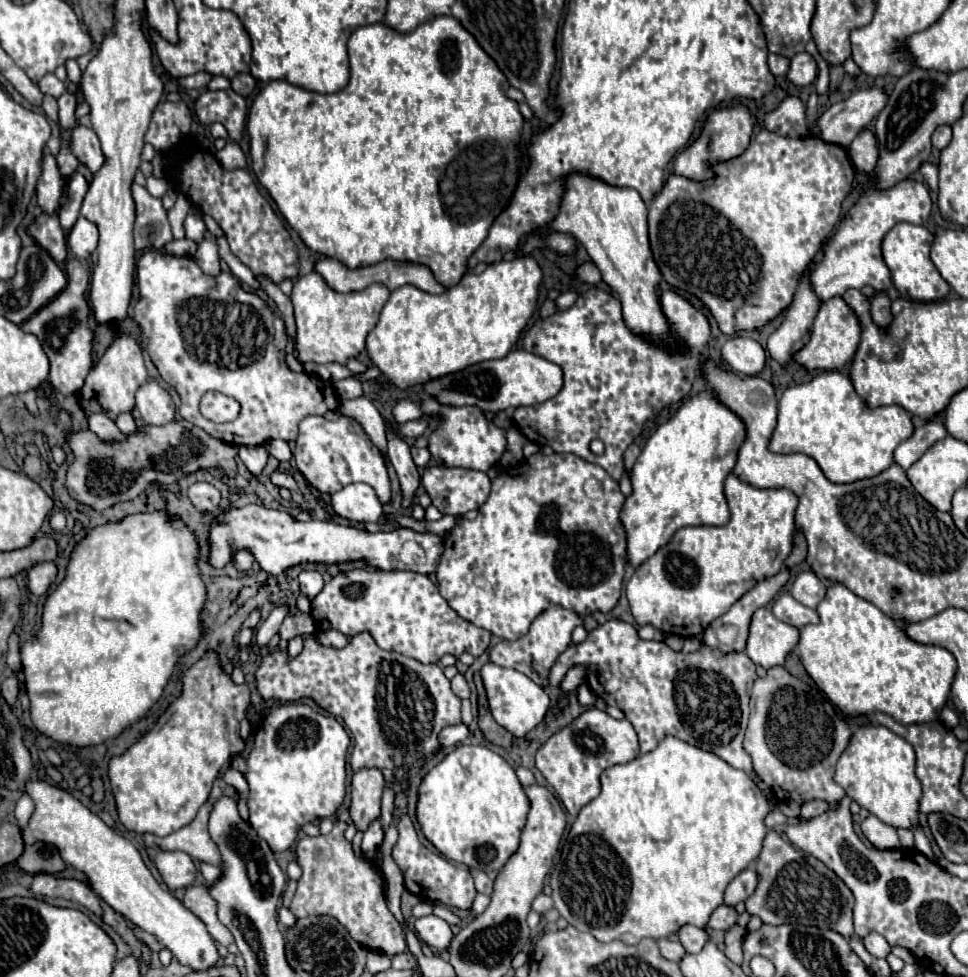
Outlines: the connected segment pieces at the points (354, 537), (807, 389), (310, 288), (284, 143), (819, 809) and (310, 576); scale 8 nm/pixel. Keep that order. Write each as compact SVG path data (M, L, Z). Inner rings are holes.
M244 505L240 509L228 507L212 519L208 563L214 569L222 569L240 549L250 551L260 569L270 575L280 575L302 563L336 565L352 561L364 561L380 571L414 571L422 575L432 575L436 573L436 565L440 563L440 553L444 553L444 543L434 533L418 533L408 527L372 533L362 527L316 519L302 523L286 511L266 509L262 505Z
M838 371L818 373L812 381L788 387L778 403L778 425L772 433L768 449L772 453L804 453L812 457L828 481L832 483L854 483L860 479L870 479L880 475L892 465L894 449L912 435L914 427L910 413L898 405L888 407L866 407L856 395L850 379Z
M308 273L294 281L292 289L292 305L294 305L294 321L296 321L296 341L294 347L298 351L300 363L340 363L346 365L348 359L358 357L364 351L366 335L378 323L380 311L388 301L390 291L384 285L370 285L358 293L336 293L332 291L318 273Z
M436 17L418 25L410 33L396 33L394 29L376 23L358 27L350 41L348 41L348 55L350 55L350 81L344 89L328 95L320 95L314 91L300 89L286 81L270 81L260 89L254 97L250 113L248 113L248 135L250 135L250 157L252 169L260 181L260 185L270 193L278 211L286 219L286 223L300 235L304 245L320 255L338 259L348 269L360 269L368 265L376 265L386 259L394 261L410 261L420 263L432 269L436 281L440 285L454 287L460 283L462 275L466 273L468 257L480 247L486 239L490 225L500 215L518 183L520 173L520 129L522 129L522 115L518 111L518 103L508 99L504 93L504 73L496 67L496 63L480 49L476 39L454 19L454 17Z
M812 799L812 801L806 801L804 805L802 805L802 817L804 819L812 819L812 817L818 817L818 815L822 815L824 811L828 811L830 809L830 805L826 803L826 801L820 801L820 799Z
M302 571L300 573L300 591L312 601L312 597L316 597L316 593L320 593L320 589L324 589L324 579L318 571Z

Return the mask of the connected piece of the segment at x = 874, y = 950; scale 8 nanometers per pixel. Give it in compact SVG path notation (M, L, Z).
M870 933L868 937L862 939L862 943L868 949L868 953L874 955L874 957L886 957L892 951L888 941L882 935L878 935L878 933Z

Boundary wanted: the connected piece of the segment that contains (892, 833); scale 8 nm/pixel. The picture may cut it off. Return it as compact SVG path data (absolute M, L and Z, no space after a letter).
M868 815L868 817L860 823L860 827L862 827L864 837L866 837L874 847L878 847L878 849L900 849L900 847L902 847L896 829L884 825L884 823L882 823L878 817L874 817L874 815Z

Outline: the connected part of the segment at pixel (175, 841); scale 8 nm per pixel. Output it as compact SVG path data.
M210 803L202 805L202 809L198 811L196 819L190 825L170 833L168 837L156 837L150 833L142 835L144 843L148 847L158 847L158 849L170 849L170 851L178 849L178 851L188 853L192 859L198 859L198 861L204 861L210 865L218 865L220 855L218 855L218 849L208 835L208 827L206 827L210 809L212 809Z

